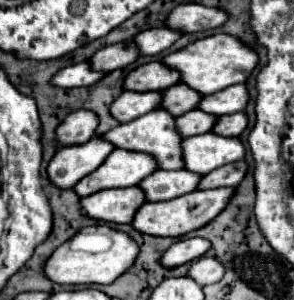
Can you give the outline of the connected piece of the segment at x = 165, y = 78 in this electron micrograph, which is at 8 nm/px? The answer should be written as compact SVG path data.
M146 63L124 77L124 91L162 91L176 85L180 75L162 63Z

